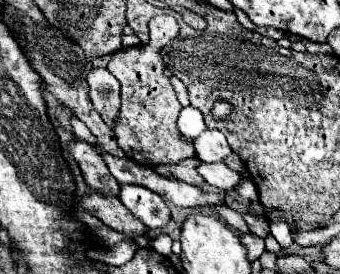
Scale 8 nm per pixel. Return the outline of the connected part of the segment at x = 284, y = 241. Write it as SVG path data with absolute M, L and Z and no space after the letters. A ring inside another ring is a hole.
M276 222L269 224L270 232L281 247L288 247L292 242L291 229L285 222Z

